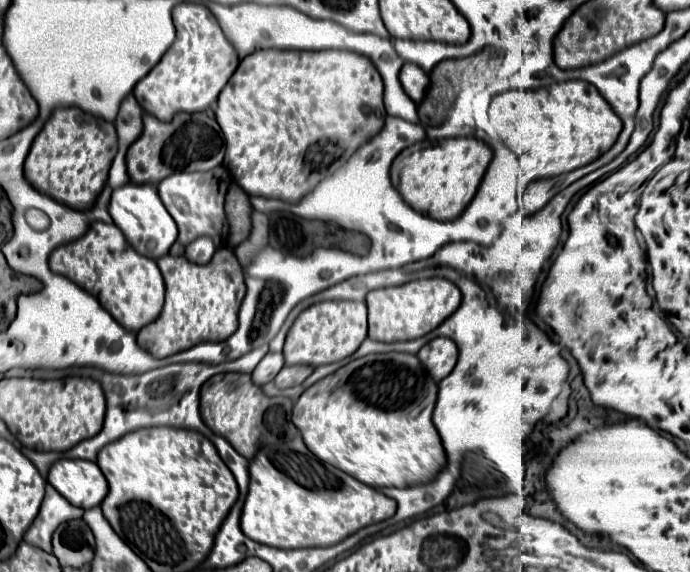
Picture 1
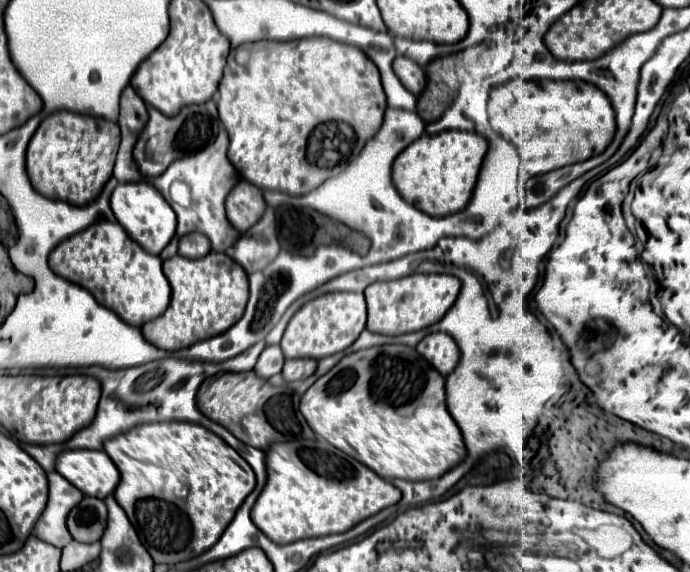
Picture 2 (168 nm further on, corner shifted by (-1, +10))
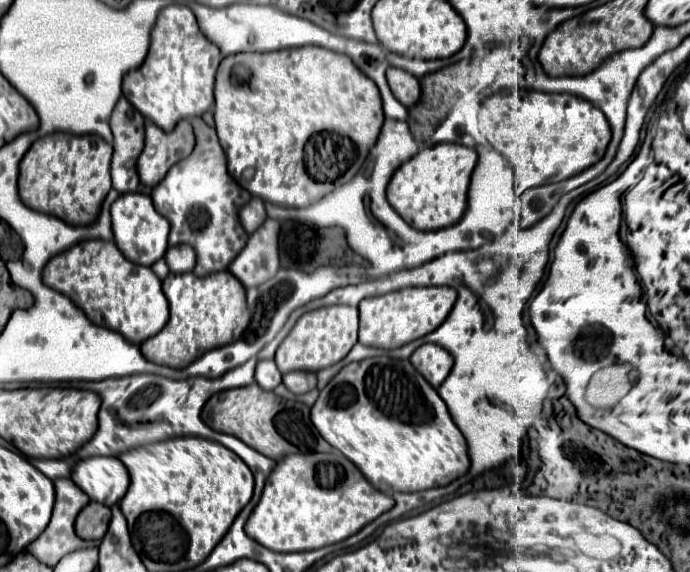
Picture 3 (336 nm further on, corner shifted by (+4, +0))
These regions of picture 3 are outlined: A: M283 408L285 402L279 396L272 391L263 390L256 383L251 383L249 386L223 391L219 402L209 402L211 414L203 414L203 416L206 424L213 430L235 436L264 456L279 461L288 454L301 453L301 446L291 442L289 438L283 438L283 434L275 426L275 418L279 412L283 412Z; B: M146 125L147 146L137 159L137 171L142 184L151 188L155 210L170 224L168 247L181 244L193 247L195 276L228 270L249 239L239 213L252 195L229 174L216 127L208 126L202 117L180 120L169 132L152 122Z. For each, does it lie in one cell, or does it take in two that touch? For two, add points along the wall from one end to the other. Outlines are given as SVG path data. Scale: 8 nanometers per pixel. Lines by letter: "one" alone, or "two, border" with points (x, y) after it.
A: one
B: two, border (189, 120), (194, 136), (192, 150), (187, 157), (177, 161), (151, 188)

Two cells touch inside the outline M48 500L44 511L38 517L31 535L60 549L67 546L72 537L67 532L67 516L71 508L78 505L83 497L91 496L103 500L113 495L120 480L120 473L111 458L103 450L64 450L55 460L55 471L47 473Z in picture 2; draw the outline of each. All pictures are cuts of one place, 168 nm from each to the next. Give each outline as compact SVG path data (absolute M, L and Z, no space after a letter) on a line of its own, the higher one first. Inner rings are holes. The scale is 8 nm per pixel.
M64 450L55 460L55 472L75 486L83 497L103 500L113 495L120 473L103 450Z
M58 472L47 473L48 500L38 517L31 535L60 549L67 546L72 537L67 532L67 516L71 508L83 499L82 492L63 478Z

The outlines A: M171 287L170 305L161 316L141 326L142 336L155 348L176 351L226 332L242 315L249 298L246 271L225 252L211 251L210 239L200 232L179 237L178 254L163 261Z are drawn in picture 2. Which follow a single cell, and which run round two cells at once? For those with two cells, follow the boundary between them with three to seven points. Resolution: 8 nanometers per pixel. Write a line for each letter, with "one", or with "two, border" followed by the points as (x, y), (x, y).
A: two, border (211, 251), (197, 258), (178, 254)

